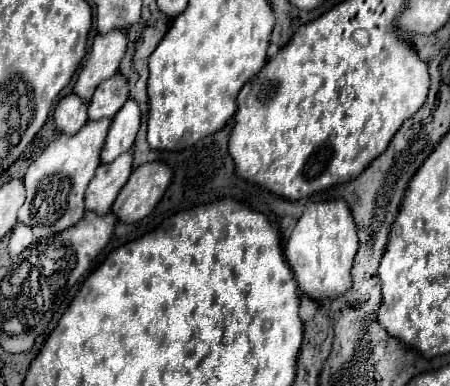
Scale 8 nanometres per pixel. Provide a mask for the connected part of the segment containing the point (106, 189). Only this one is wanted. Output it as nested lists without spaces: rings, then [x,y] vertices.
[[[131,150],[115,158],[111,164],[101,164],[99,170],[95,172],[95,178],[91,180],[87,194],[85,194],[85,208],[95,214],[107,214],[125,186],[129,174],[133,172],[131,168],[133,154]]]

